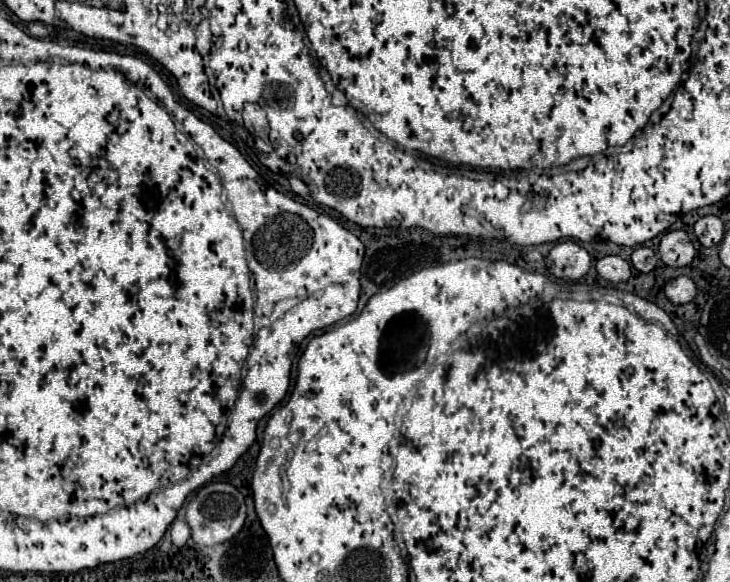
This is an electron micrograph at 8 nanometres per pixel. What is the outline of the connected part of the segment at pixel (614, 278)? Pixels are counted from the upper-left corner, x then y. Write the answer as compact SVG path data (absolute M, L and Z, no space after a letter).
M605 256L597 260L597 272L609 282L625 282L631 276L631 266L619 256Z

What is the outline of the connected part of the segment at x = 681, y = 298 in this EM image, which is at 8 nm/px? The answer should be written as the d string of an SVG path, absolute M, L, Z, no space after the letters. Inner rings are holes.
M677 276L665 284L665 296L673 304L687 304L695 298L695 284L689 276Z

